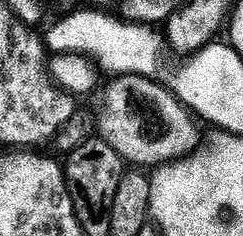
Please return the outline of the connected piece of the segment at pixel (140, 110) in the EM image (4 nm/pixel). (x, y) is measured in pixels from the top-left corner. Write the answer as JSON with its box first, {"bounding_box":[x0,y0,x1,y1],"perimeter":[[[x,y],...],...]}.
{"bounding_box":[99,76,201,167],"perimeter":[[[118,76],[105,93],[99,133],[131,167],[158,167],[190,158],[201,143],[200,124],[171,90],[154,78]]]}

